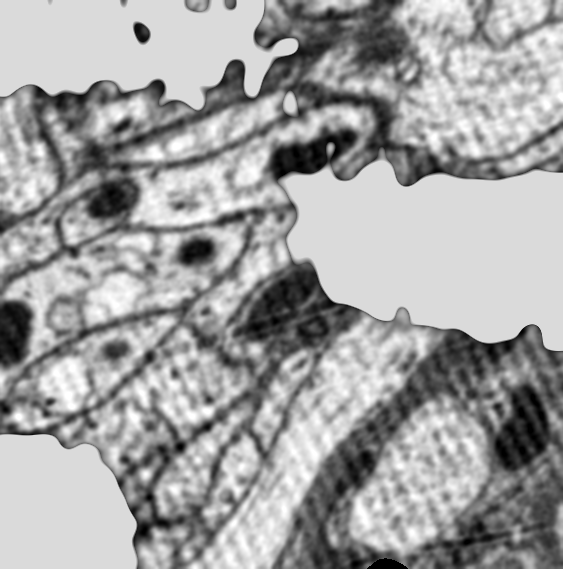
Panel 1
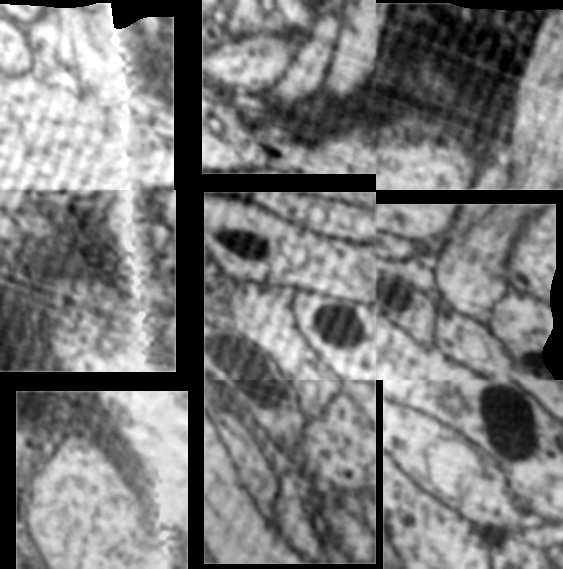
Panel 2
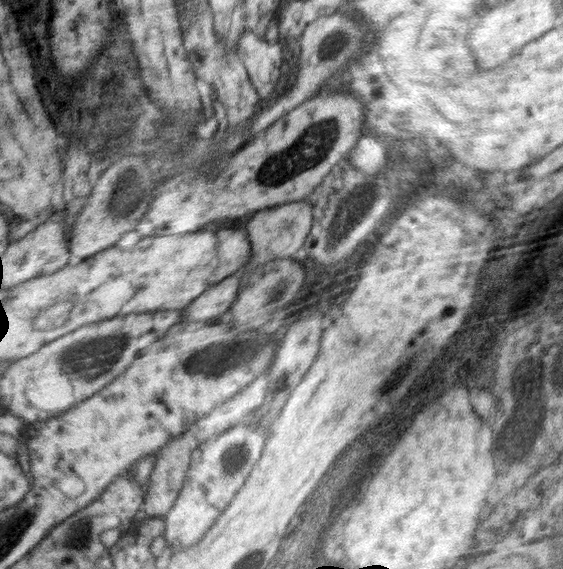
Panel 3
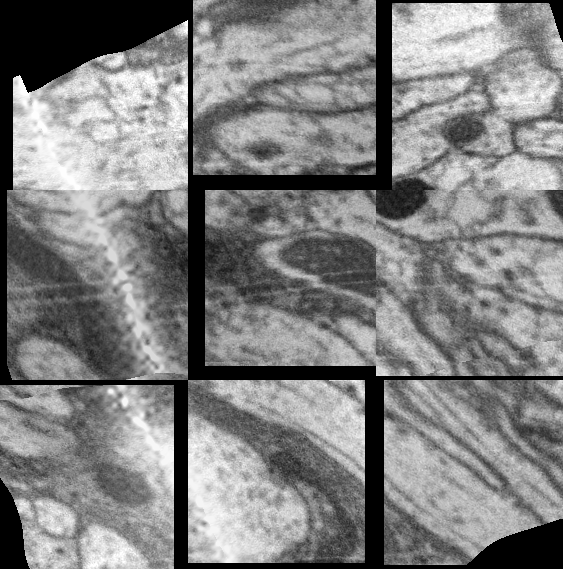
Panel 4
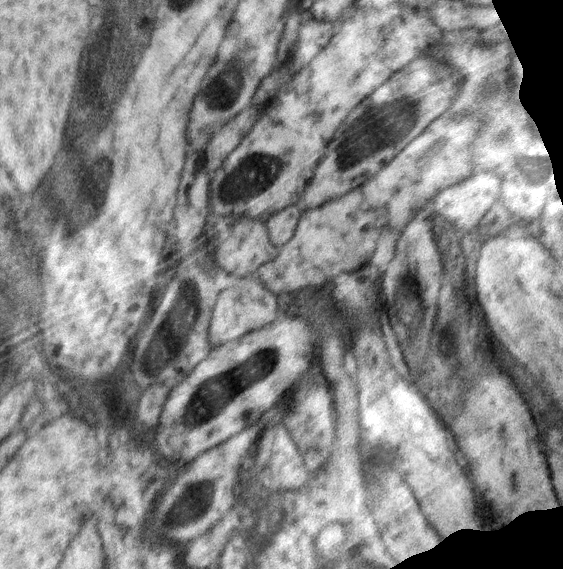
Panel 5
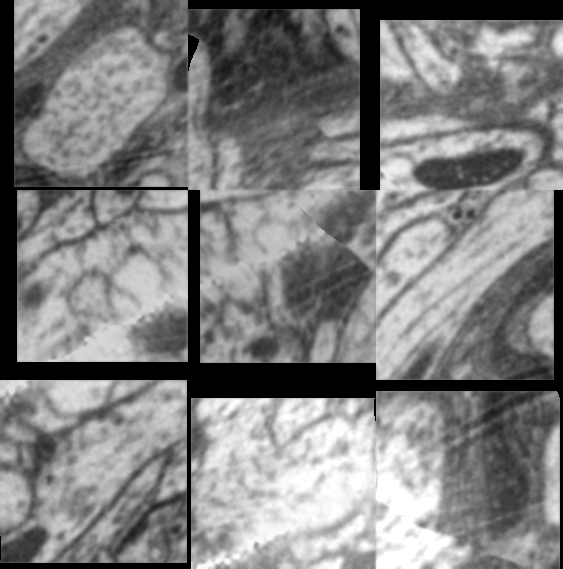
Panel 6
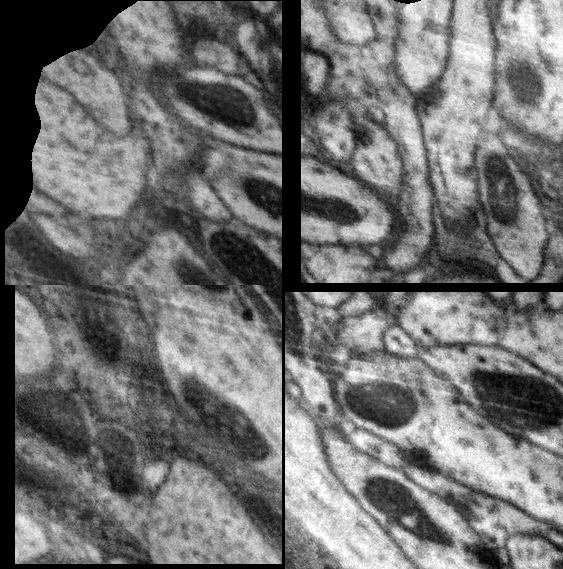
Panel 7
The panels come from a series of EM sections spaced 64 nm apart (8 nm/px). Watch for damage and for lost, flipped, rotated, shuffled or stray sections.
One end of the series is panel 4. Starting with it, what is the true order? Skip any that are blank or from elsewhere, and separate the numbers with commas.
4, 2, 1, 6, 3, 5, 7

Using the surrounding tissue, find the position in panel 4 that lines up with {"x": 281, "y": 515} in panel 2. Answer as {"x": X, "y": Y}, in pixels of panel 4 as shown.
{"x": 393, "y": 397}

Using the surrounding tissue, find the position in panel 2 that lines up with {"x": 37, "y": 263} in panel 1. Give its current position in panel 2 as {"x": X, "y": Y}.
{"x": 456, "y": 363}

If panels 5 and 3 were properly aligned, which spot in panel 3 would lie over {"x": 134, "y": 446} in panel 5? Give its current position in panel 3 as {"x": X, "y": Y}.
{"x": 398, "y": 116}

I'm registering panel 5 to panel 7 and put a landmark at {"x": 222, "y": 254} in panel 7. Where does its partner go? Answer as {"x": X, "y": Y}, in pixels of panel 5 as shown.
{"x": 145, "y": 357}

